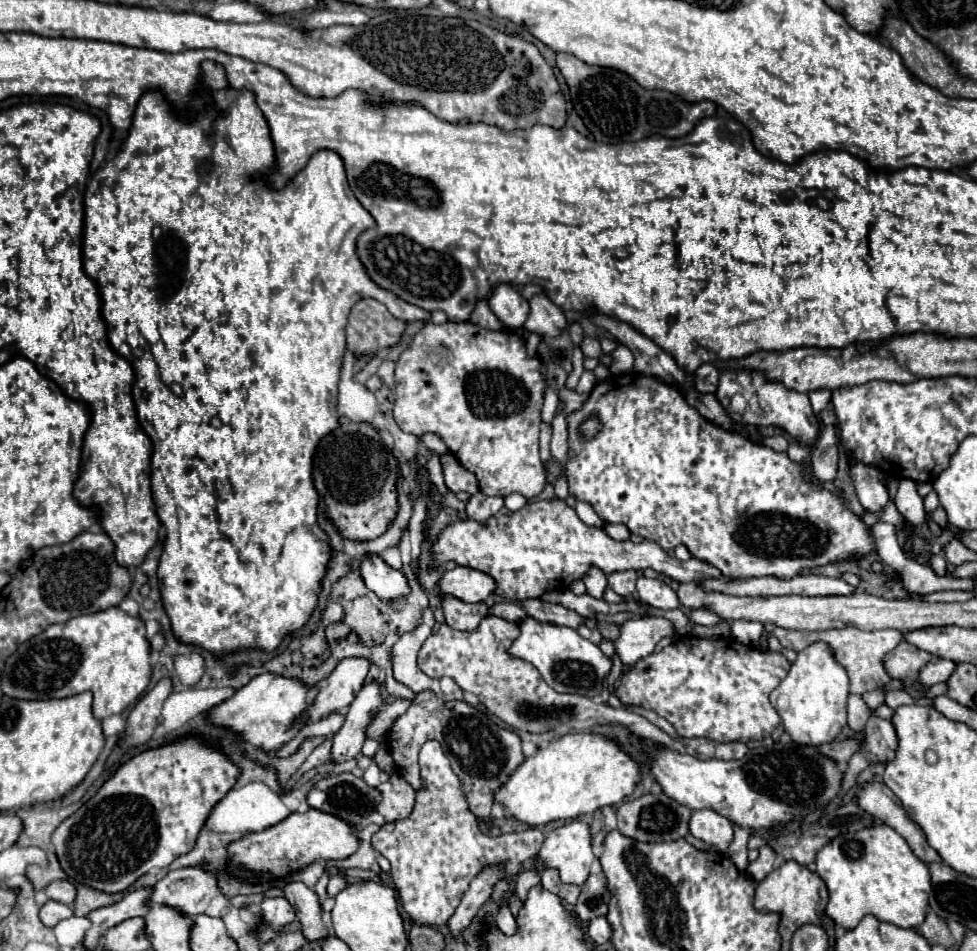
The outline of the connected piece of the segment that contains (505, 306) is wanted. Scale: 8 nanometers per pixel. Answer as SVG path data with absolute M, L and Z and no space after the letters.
M498 285L498 289L494 289L494 293L488 297L488 305L508 329L522 327L530 311L528 301L514 285Z

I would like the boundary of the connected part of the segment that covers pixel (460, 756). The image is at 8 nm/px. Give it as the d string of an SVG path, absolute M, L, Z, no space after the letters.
M422 691L414 697L410 709L400 715L394 725L390 727L388 735L386 735L386 745L392 753L392 759L394 759L394 765L398 769L398 773L418 791L422 789L422 775L420 775L420 769L418 769L418 751L420 747L428 741L428 739L434 739L438 743L442 743L448 759L452 761L452 767L454 767L454 773L460 777L462 785L464 785L464 791L468 795L468 801L470 801L470 809L476 813L478 819L482 819L484 823L490 823L492 821L492 805L494 805L494 793L510 779L510 773L514 773L514 769L518 769L518 765L522 765L522 761L526 759L524 753L522 753L522 741L520 737L514 733L514 731L508 731L508 729L502 729L498 727L496 723L490 721L490 717L482 711L478 711L476 707L468 705L466 701L442 701L440 697L436 697L434 693L430 691Z

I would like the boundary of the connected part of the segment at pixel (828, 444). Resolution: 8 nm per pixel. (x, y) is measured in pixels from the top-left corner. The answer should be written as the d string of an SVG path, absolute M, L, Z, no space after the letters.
M824 425L820 441L816 443L814 449L802 449L802 447L798 447L796 441L792 441L786 453L792 461L802 461L804 457L812 459L816 479L832 481L838 471L838 455L840 455L836 425Z

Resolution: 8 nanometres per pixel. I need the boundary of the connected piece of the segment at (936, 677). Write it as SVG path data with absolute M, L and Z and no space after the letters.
M934 657L928 665L924 665L918 673L918 683L922 683L924 687L930 687L934 683L942 683L946 681L952 671L954 671L954 661L948 661L948 659L940 659L940 657Z

